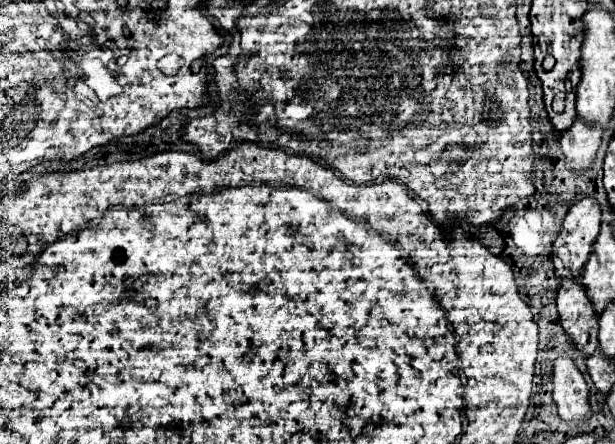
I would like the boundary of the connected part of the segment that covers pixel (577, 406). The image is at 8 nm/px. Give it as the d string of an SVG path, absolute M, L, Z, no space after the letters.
M557 357L553 361L553 401L559 407L561 419L569 423L579 423L591 415L587 401L589 387L571 357Z

